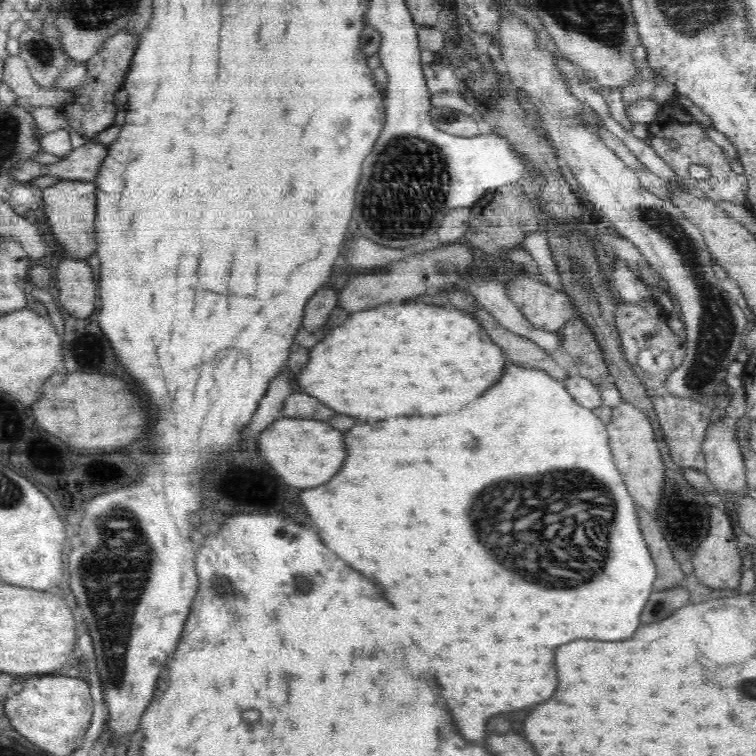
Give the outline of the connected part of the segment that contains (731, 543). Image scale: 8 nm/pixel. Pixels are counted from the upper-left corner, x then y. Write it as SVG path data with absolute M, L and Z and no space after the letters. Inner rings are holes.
M709 505L709 529L706 538L699 544L692 557L693 574L701 584L716 590L738 589L740 585L740 574L745 568L740 557L737 536L735 535L731 521L724 511L716 506Z

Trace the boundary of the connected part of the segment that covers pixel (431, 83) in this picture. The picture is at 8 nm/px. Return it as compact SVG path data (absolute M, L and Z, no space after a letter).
M435 62L428 63L423 65L423 73L430 96L438 95L440 92L463 94L467 89L457 69L452 65L442 66Z

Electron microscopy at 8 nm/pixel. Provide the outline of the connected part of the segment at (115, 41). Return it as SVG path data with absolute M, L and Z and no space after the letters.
M127 29L120 30L118 34L108 38L99 52L86 61L88 77L84 87L76 92L70 91L74 95L75 102L74 105L66 106L66 109L61 110L62 115L72 130L78 132L87 141L92 141L92 138L98 136L98 132L114 125L117 112L114 94L123 88L123 82L139 42L140 36L130 36L127 34Z

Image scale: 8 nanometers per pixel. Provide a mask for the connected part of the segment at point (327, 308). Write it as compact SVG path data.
M323 286L312 294L303 314L302 328L316 334L319 338L328 333L327 320L337 308L338 294L335 289Z

